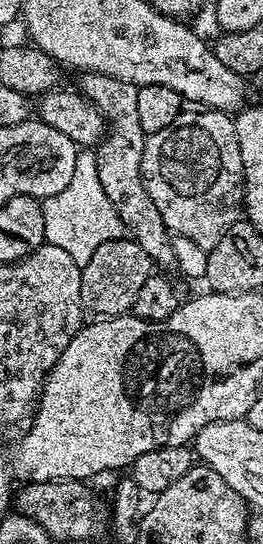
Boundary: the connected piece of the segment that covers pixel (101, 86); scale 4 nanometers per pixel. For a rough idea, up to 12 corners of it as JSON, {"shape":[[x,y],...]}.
{"shape":[[86,73],[81,94],[106,118],[96,173],[125,234],[173,268],[171,232],[142,176],[138,88]]}

